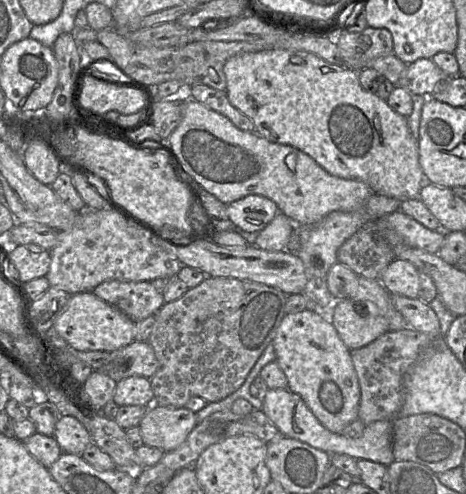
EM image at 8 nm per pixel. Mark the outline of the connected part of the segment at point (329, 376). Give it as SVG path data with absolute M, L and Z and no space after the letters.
M308 309L286 314L272 344L275 349L276 362L286 375L288 389L301 396L323 426L332 432L342 433L350 422L358 418L360 386L350 356L351 350L343 343L329 317Z

